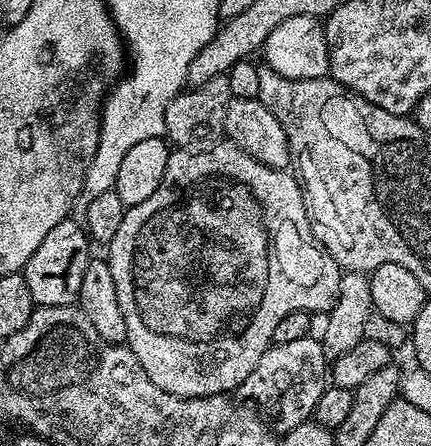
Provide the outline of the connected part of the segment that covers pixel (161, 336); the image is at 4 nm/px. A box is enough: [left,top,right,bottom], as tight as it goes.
[108,139,343,397]

